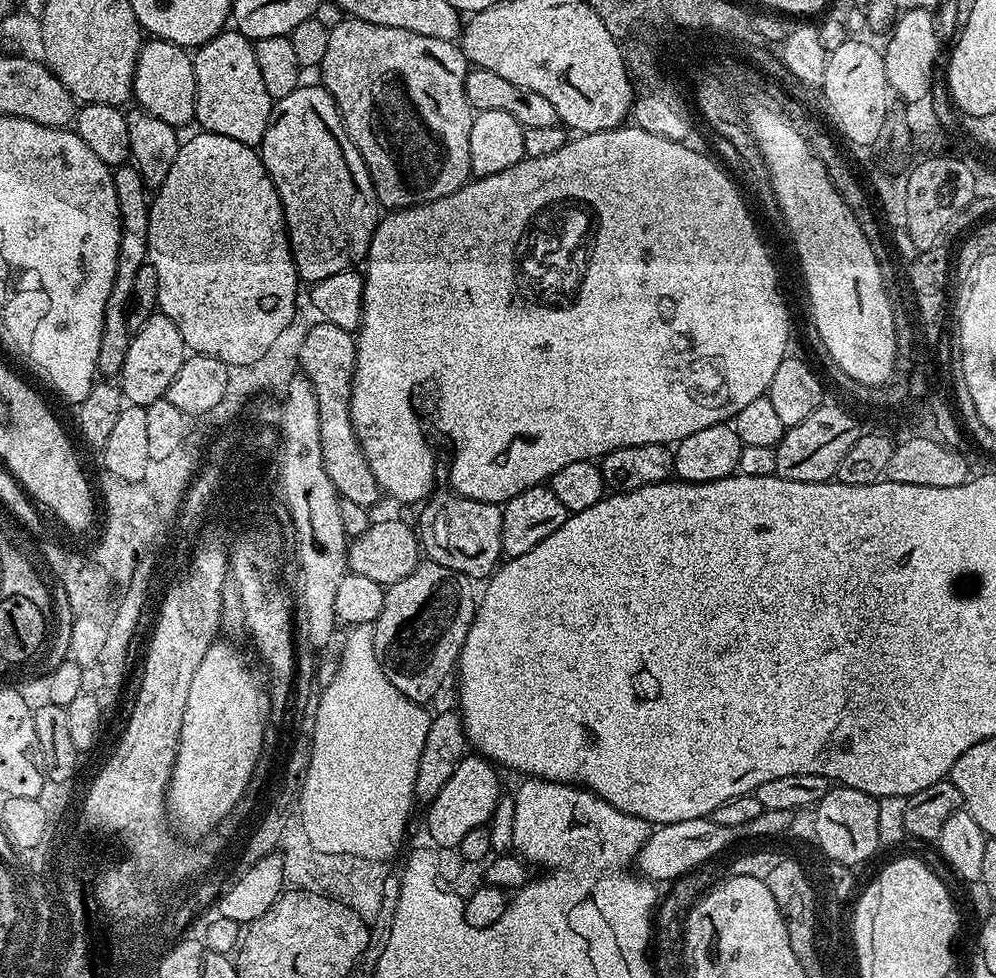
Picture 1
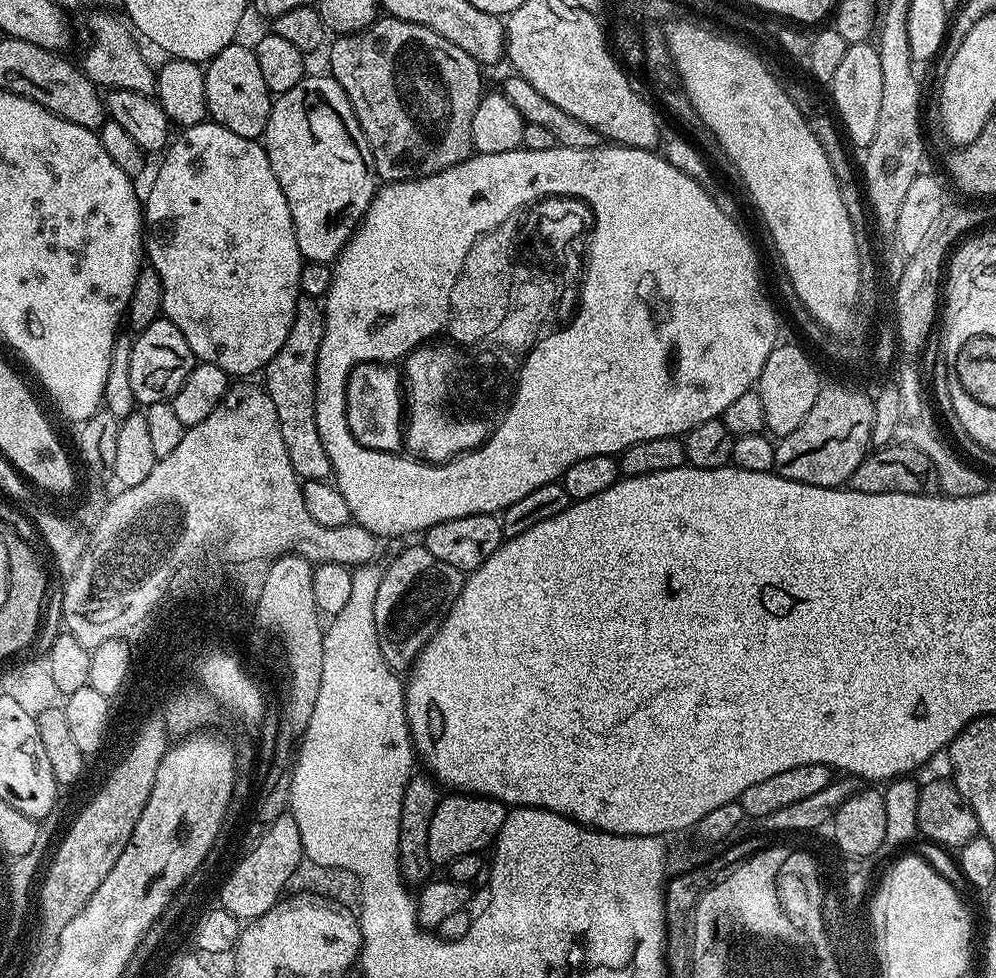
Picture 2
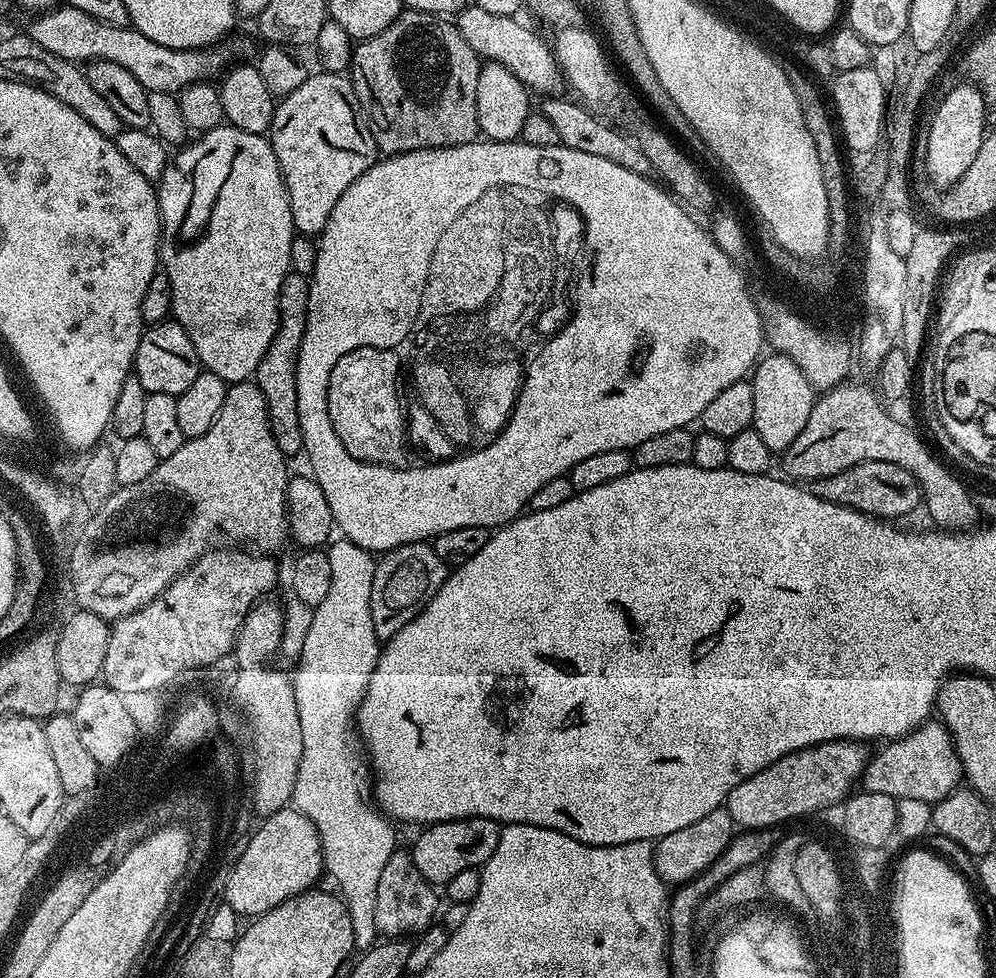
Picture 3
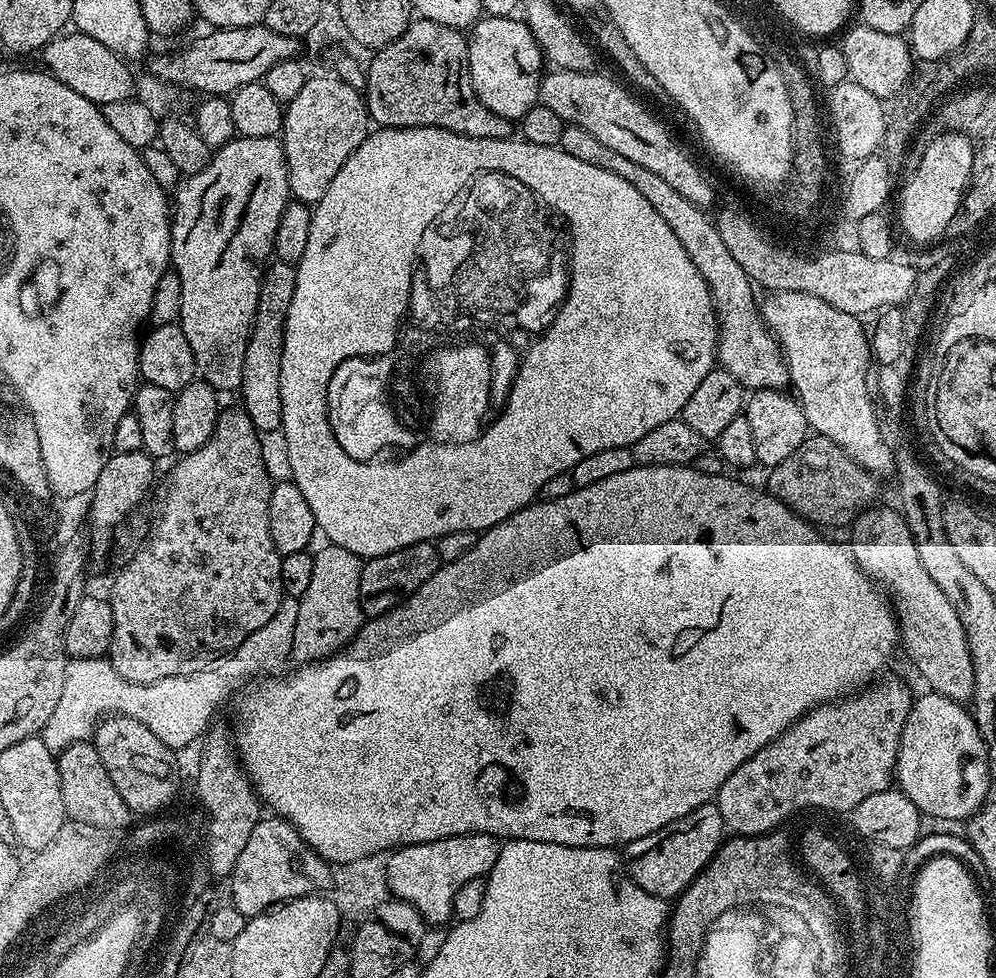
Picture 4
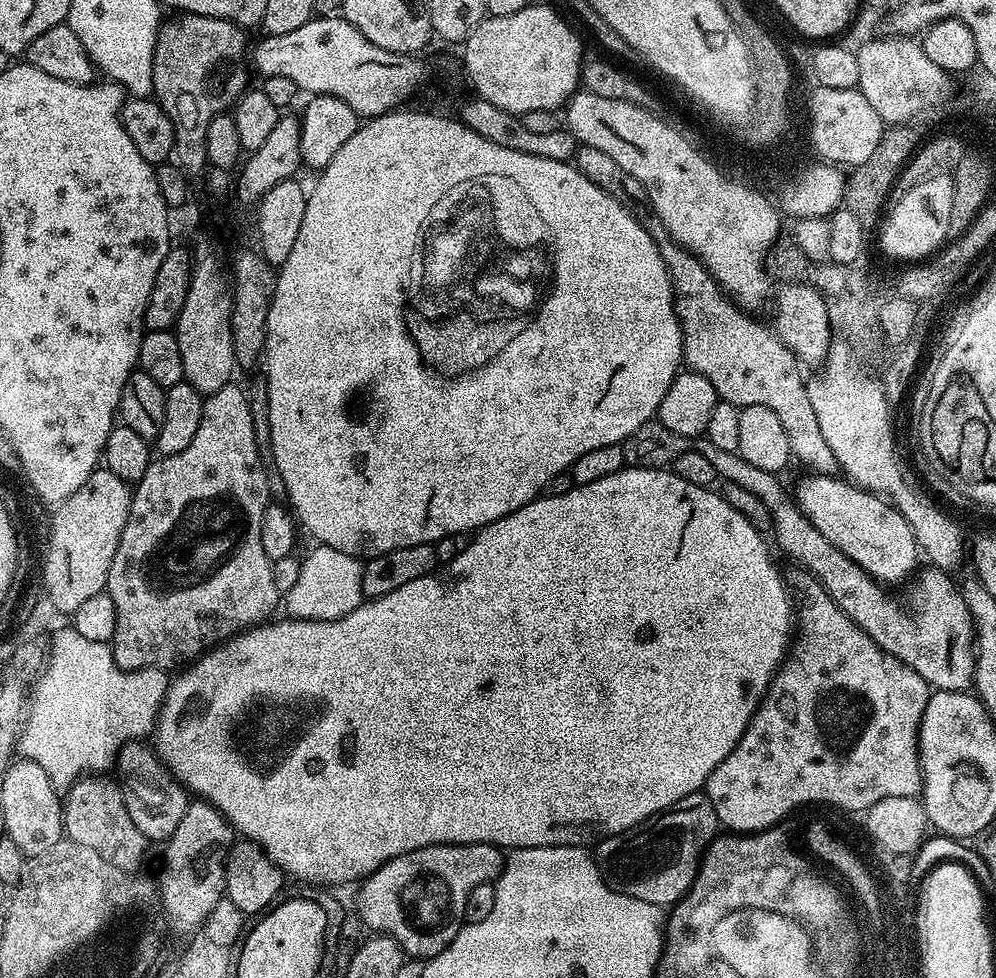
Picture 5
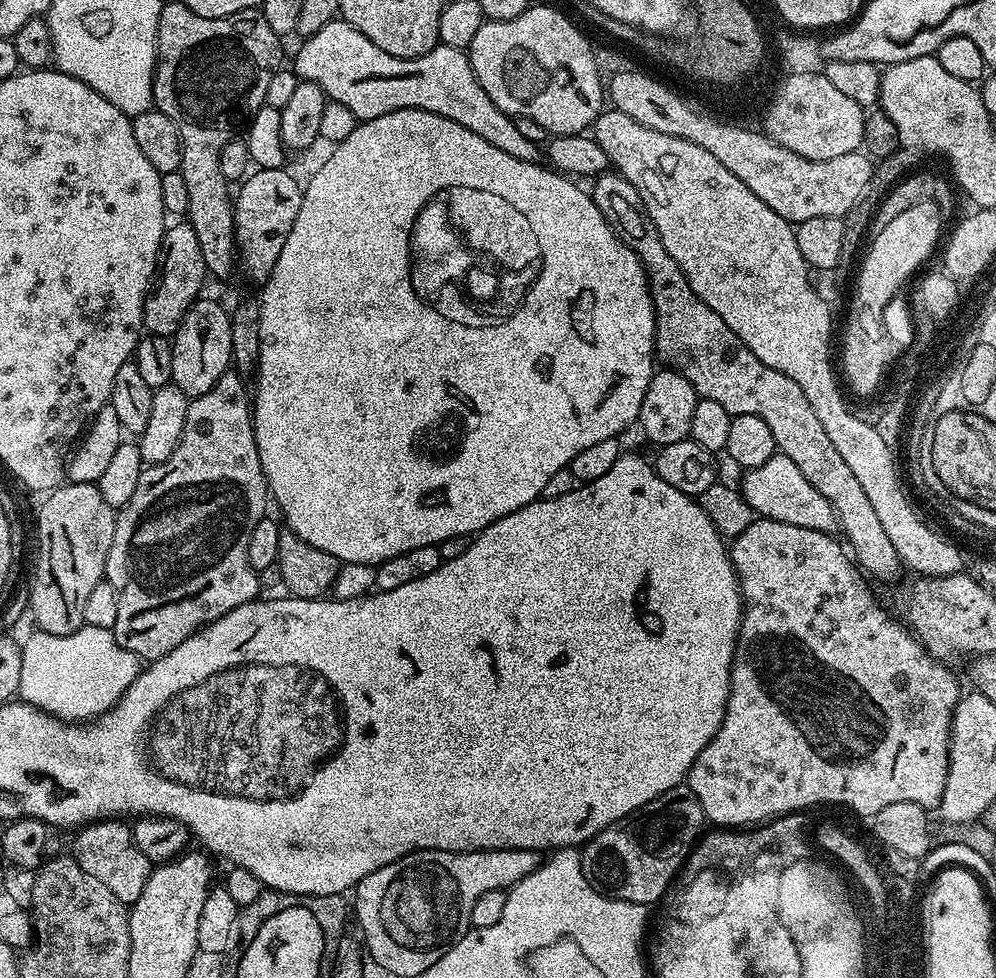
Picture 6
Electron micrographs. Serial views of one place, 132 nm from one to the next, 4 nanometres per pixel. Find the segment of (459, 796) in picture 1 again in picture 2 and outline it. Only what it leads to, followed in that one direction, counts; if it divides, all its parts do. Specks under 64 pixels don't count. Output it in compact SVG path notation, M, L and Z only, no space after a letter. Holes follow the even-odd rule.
M448 794L443 797L434 810L434 818L430 818L430 846L428 847L428 858L433 865L446 866L454 858L471 852L483 853L484 847L491 845L496 835L502 830L502 822L508 817L509 809L501 800L492 800L488 796L470 796L467 794Z

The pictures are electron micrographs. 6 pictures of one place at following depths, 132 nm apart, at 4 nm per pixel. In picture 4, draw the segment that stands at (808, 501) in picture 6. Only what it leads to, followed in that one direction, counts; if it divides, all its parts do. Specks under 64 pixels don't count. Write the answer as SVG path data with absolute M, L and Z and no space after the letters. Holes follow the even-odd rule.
M869 507L856 516L850 528L850 555L865 576L881 585L884 583L900 595L894 603L898 613L898 640L901 645L904 643L905 654L912 659L913 666L928 683L927 687L951 700L971 701L975 690L975 670L966 630L954 606L922 566L914 538L901 513L895 507L880 507Z

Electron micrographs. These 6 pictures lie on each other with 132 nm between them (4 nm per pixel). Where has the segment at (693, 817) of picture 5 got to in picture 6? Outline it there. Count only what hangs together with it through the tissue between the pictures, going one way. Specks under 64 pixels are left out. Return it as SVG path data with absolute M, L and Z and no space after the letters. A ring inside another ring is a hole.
M687 783L666 790L658 798L646 802L638 810L634 810L626 818L606 826L594 839L579 849L582 874L592 883L597 892L614 900L625 900L635 904L653 906L673 887L681 868L684 867L697 841L705 831L704 811L698 798L687 786Z

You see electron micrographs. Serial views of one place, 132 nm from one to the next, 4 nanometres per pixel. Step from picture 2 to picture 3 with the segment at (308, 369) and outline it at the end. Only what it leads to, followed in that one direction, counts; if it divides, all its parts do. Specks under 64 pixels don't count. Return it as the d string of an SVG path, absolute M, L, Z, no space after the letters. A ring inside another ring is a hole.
M289 271L282 282L278 330L274 334L274 342L270 342L270 350L266 350L254 377L254 383L260 387L266 398L266 410L270 418L270 430L274 442L278 442L278 450L282 450L288 458L304 452L302 426L298 422L296 367L298 366L298 350L302 346L302 334L306 334L306 314L310 302L308 282L309 277L294 271Z

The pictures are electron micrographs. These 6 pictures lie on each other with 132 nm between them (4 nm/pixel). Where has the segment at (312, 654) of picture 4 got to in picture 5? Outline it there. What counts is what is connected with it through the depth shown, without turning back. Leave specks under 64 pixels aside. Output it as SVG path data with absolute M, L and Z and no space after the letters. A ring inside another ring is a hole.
M316 544L313 549L300 561L298 583L283 593L282 608L294 620L337 620L350 614L350 610L366 599L362 590L364 564L361 557L342 554L342 550L334 550L325 544Z

